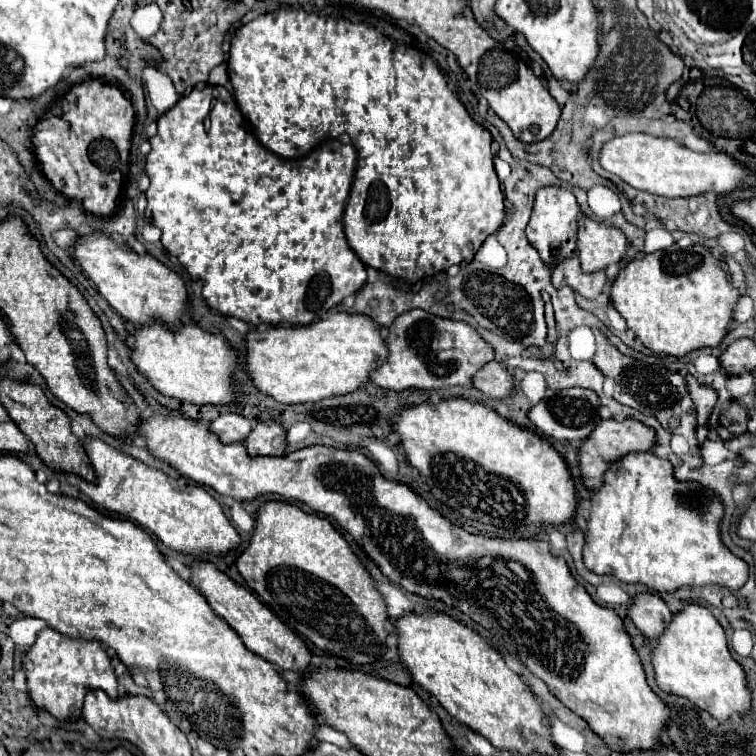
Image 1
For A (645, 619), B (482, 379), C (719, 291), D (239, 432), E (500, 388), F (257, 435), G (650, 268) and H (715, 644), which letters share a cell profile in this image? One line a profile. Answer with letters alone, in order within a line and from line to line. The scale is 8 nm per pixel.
A
B E
C G
D
F
H

